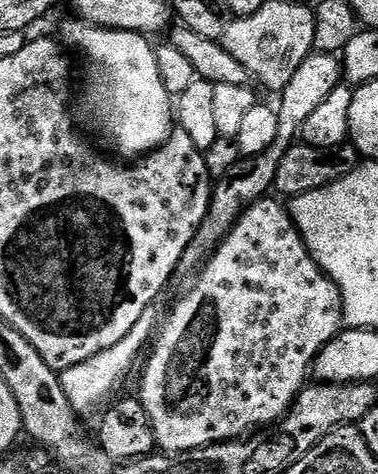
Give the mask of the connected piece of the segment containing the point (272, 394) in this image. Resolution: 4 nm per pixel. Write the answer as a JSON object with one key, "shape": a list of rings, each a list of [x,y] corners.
{"shape":[[[274,197],[260,198],[247,207],[245,213],[237,220],[237,224],[223,238],[223,243],[218,246],[214,254],[203,263],[197,277],[194,279],[191,291],[176,304],[167,318],[167,323],[159,330],[159,339],[147,358],[147,367],[143,370],[143,383],[139,386],[137,397],[143,403],[145,412],[149,416],[149,424],[153,428],[155,445],[162,453],[168,456],[187,454],[191,450],[200,450],[218,442],[230,442],[250,435],[256,428],[267,428],[278,423],[291,409],[299,397],[303,387],[308,385],[309,375],[315,365],[315,358],[339,335],[343,326],[343,301],[339,296],[339,289],[334,282],[324,274],[322,268],[313,260],[299,235],[299,229],[291,218],[290,209],[279,202],[274,202]]]}

